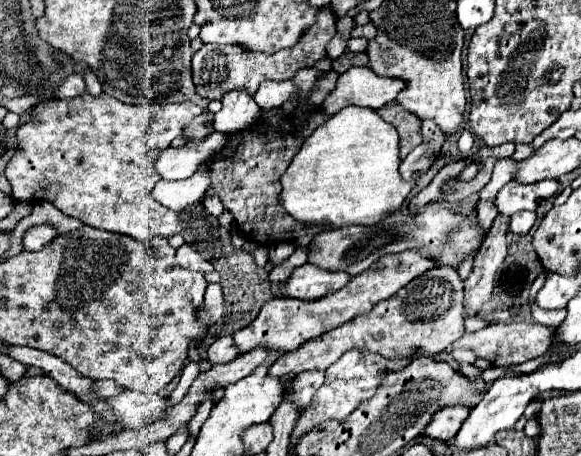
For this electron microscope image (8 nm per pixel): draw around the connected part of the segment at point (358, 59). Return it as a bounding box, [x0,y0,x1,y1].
[333,50,365,72]

